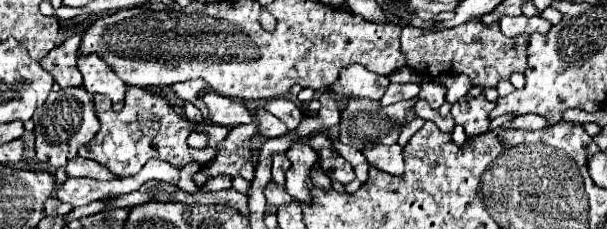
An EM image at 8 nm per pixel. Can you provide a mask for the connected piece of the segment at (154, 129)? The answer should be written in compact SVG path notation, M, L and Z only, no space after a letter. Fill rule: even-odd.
M128 87L124 109L118 113L112 111L110 99L106 99L104 95L94 95L94 105L96 105L96 115L102 127L88 145L80 147L78 155L102 163L120 179L136 175L144 167L144 163L152 157L168 161L174 167L186 167L190 163L198 163L200 167L204 167L210 161L214 161L216 145L222 143L230 133L230 129L226 127L210 123L190 123L186 117L176 113L172 105L166 99L162 99L162 95L156 95L150 89L142 89L142 87ZM192 129L209 134L208 147L200 151L188 149L186 137Z

